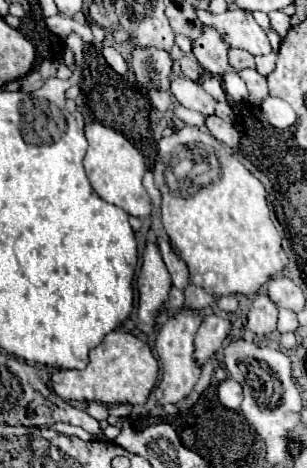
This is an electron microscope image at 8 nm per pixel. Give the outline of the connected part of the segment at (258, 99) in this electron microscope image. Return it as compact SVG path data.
M242 70L238 72L244 82L248 84L248 96L250 96L250 102L252 104L262 104L266 98L268 98L268 84L266 84L266 78L260 76L256 70Z

